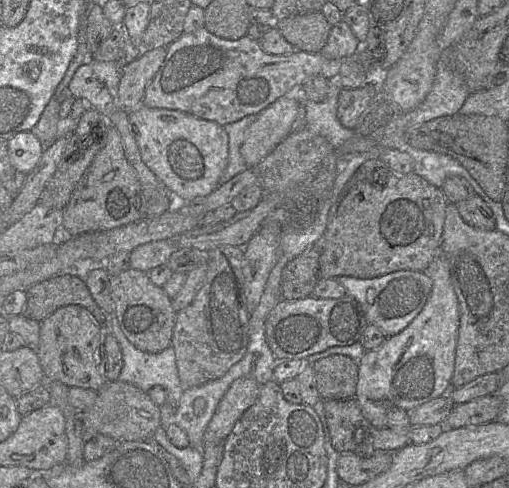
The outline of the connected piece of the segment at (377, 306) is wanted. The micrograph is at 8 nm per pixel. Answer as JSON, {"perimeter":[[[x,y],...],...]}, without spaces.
{"perimeter":[[[400,270],[375,278],[355,278],[340,276],[338,282],[345,288],[346,294],[353,296],[361,305],[367,324],[377,326],[387,337],[406,328],[424,307],[431,289],[432,280],[427,272]]]}

